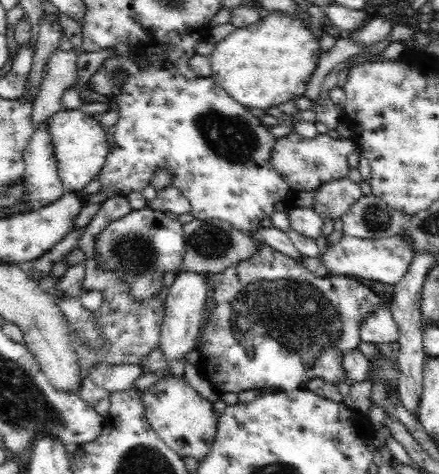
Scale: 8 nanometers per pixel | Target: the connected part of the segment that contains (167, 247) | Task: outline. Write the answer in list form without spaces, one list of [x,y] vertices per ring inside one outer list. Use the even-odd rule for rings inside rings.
[[[145,206],[139,210],[132,210],[127,216],[122,216],[101,227],[95,236],[93,245],[94,263],[102,272],[112,272],[120,282],[128,288],[128,296],[133,302],[143,304],[155,298],[163,288],[167,274],[178,275],[183,271],[183,256],[185,256],[186,241],[184,240],[183,225],[177,219],[171,219],[164,211]]]

